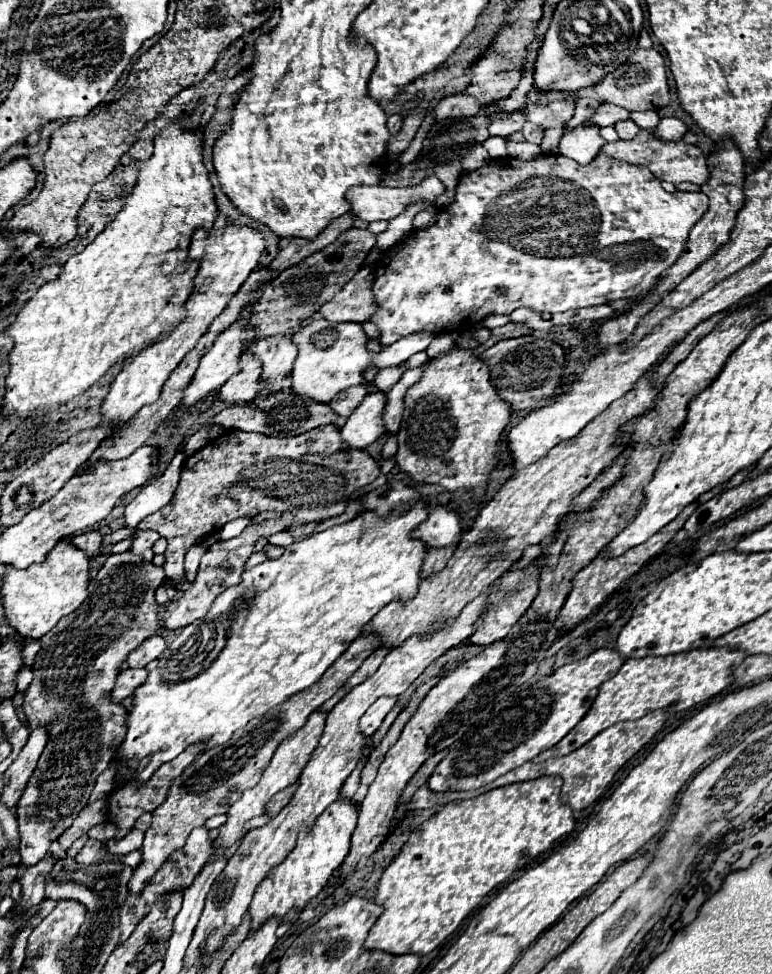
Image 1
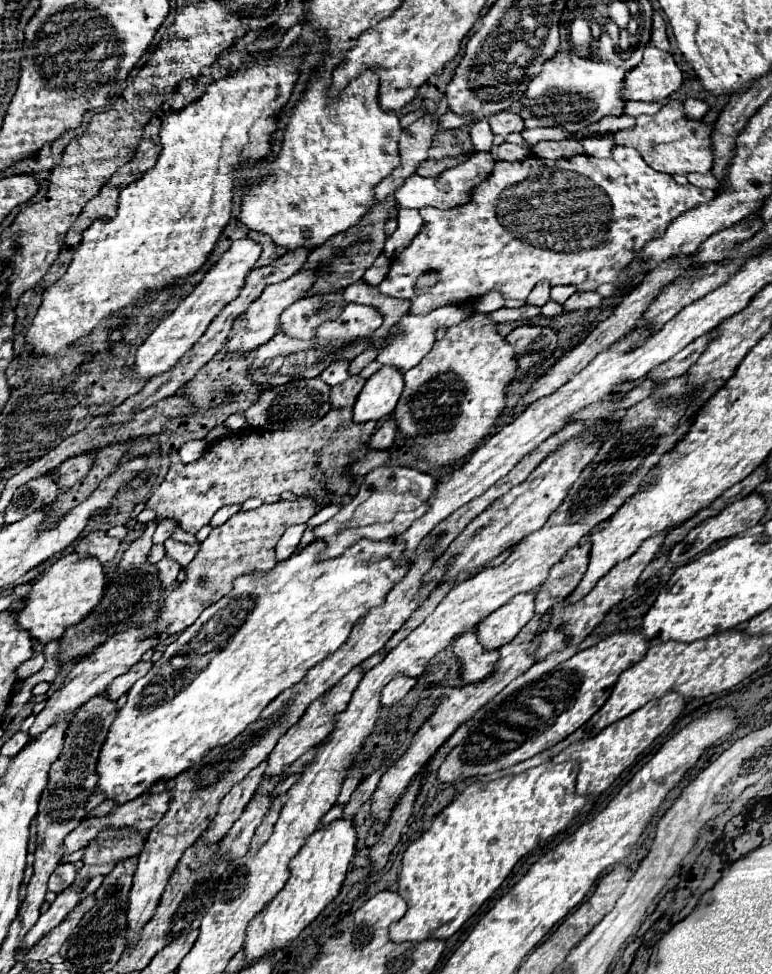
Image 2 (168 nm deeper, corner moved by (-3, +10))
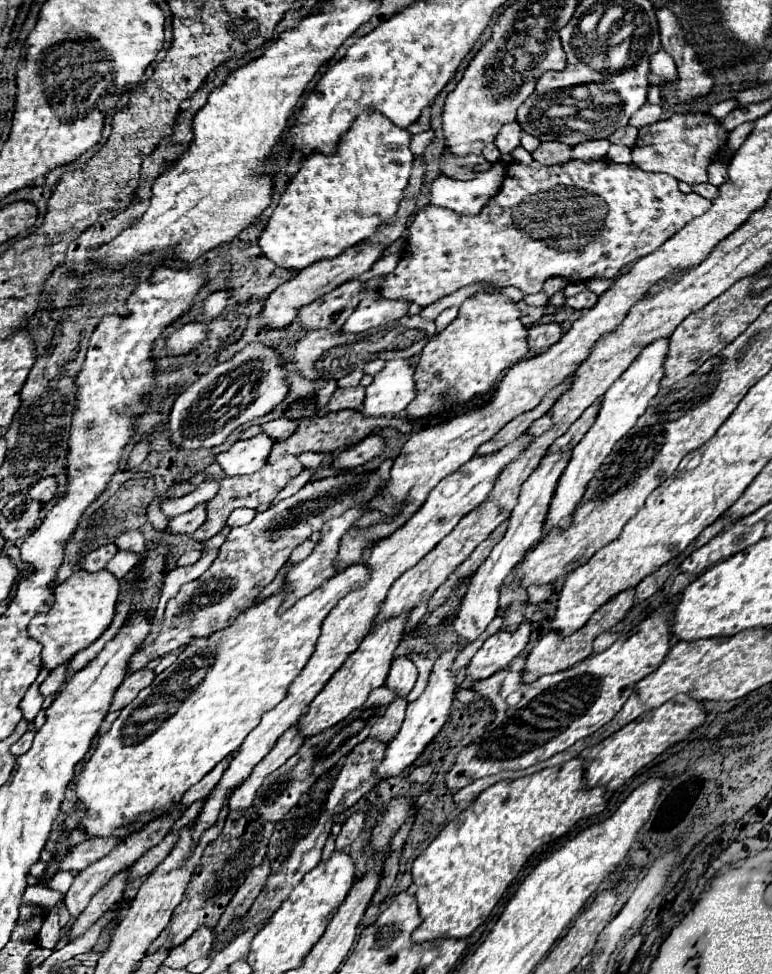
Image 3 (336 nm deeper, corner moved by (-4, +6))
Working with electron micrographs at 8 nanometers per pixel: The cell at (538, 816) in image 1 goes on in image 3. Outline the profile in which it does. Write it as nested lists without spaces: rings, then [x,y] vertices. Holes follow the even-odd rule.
[[[573,758],[561,766],[545,768],[537,774],[523,776],[517,780],[501,780],[487,790],[483,790],[459,816],[443,826],[443,830],[433,838],[433,842],[415,858],[411,876],[417,886],[415,898],[419,904],[419,914],[423,918],[421,926],[415,928],[411,940],[423,944],[437,938],[467,938],[485,918],[491,914],[493,906],[499,902],[507,886],[515,880],[527,858],[541,846],[555,838],[561,838],[569,828],[583,818],[601,813],[606,807],[605,786],[583,789],[583,760]]]

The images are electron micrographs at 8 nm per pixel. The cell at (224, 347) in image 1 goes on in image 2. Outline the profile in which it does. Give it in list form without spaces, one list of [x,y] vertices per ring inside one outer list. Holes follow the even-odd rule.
[[[302,270],[298,274],[294,274],[292,278],[280,282],[280,284],[270,284],[266,286],[266,290],[260,294],[260,298],[256,298],[244,314],[240,314],[234,322],[234,334],[232,338],[228,338],[228,348],[232,352],[252,352],[256,348],[260,348],[262,344],[266,344],[276,332],[278,332],[278,326],[280,326],[280,314],[290,306],[294,304],[296,300],[304,298],[308,294],[308,290],[314,286],[314,282],[318,280],[318,272],[312,272],[312,270]]]

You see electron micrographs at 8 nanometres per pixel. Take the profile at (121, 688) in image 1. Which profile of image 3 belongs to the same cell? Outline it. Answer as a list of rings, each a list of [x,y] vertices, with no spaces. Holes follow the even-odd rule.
[[[143,668],[143,670],[127,674],[123,684],[115,690],[115,696],[113,696],[113,702],[111,702],[111,710],[123,710],[137,696],[139,690],[147,688],[153,682],[153,678],[155,678],[155,672],[149,670],[149,668]]]

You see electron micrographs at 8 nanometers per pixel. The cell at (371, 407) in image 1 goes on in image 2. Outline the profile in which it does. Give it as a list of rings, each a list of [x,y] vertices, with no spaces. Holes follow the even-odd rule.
[[[382,366],[376,374],[372,374],[356,404],[354,404],[354,422],[368,422],[368,420],[382,420],[384,416],[392,414],[398,398],[404,390],[402,372],[396,366]]]

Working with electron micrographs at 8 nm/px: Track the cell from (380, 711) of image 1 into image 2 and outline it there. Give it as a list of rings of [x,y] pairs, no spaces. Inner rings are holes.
[[[406,674],[394,676],[394,680],[390,680],[382,690],[382,706],[392,708],[394,704],[398,704],[414,688],[416,682],[418,682],[416,678],[410,678]]]

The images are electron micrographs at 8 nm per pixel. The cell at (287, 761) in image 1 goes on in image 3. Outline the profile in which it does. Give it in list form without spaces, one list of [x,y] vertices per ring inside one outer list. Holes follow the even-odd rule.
[[[403,614],[379,624],[379,628],[375,628],[371,636],[367,636],[367,640],[359,644],[359,652],[355,652],[355,656],[351,656],[351,660],[347,660],[347,664],[343,664],[343,668],[339,668],[335,676],[331,676],[331,680],[327,682],[327,688],[323,688],[319,696],[315,696],[315,700],[311,702],[311,708],[307,710],[307,716],[303,716],[303,720],[299,720],[297,724],[297,728],[303,728],[303,736],[307,736],[307,740],[315,736],[315,732],[323,732],[335,726],[337,722],[341,722],[343,718],[347,718],[355,708],[359,708],[367,700],[371,690],[385,684],[393,652],[403,638],[405,622],[407,622],[407,616]]]

